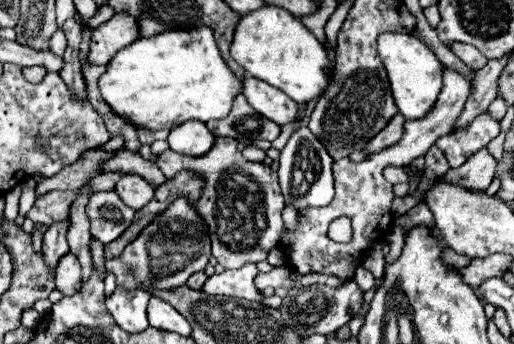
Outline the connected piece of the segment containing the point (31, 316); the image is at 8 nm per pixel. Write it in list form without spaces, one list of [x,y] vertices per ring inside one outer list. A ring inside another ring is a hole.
[[[27,308],[27,310],[21,314],[21,324],[23,324],[25,328],[35,328],[39,320],[41,320],[41,314],[39,314],[35,308]]]

